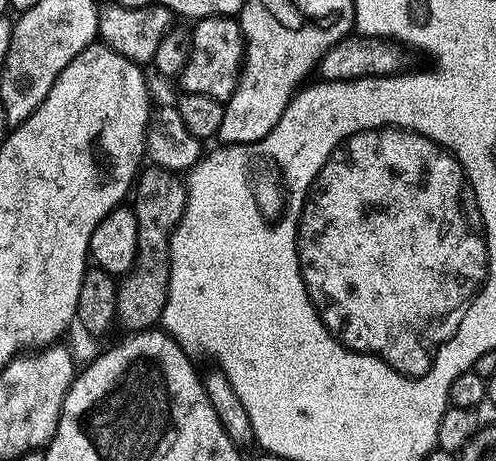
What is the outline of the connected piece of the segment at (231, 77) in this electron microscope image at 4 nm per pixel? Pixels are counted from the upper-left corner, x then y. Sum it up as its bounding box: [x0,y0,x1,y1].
[181,16,245,103]

